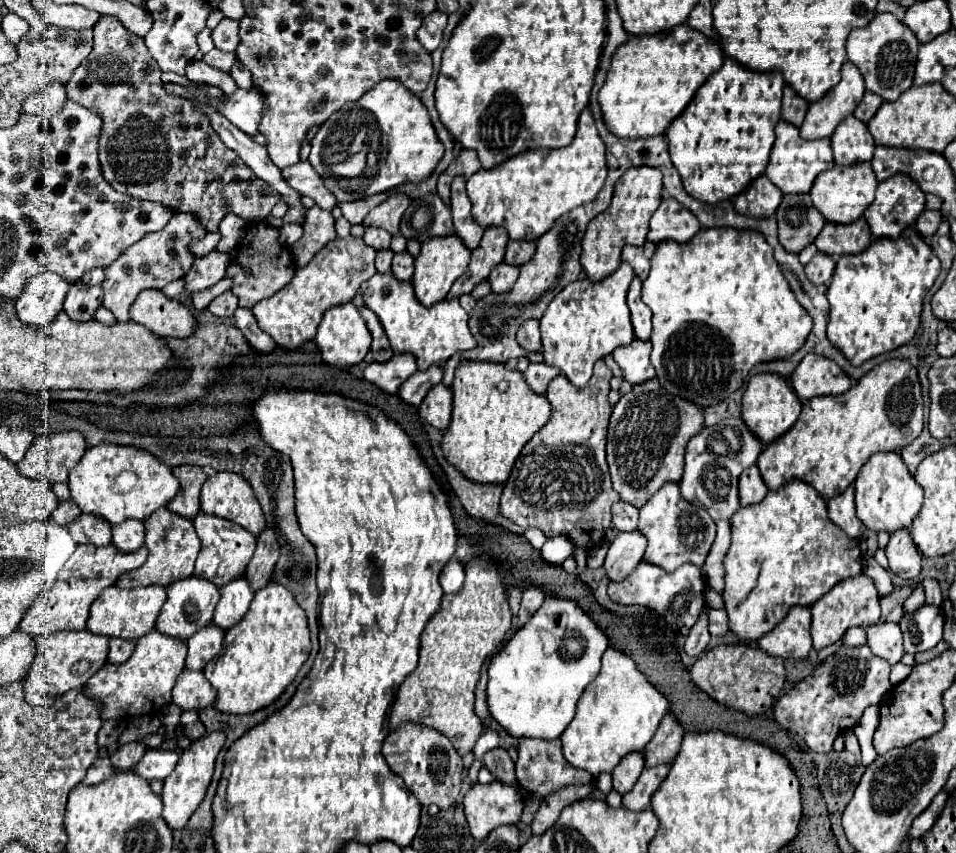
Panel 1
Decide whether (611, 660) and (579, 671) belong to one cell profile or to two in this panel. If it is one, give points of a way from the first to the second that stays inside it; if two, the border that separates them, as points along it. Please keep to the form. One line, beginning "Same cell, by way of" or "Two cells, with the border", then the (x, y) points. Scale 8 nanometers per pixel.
Two cells, with the border (561, 737), (566, 727), (575, 717), (578, 701), (582, 693), (584, 693), (584, 689), (598, 676), (601, 669), (602, 655), (610, 646)

